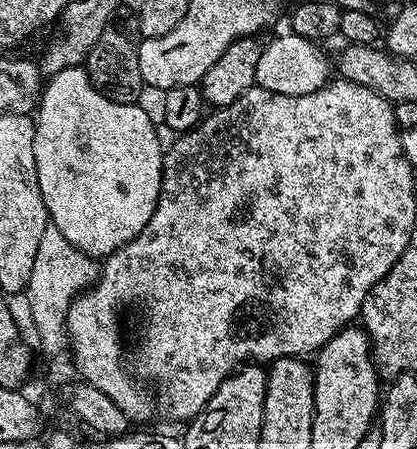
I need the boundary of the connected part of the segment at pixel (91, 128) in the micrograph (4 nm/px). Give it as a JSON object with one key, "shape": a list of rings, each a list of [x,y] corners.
{"shape":[[[83,67],[67,68],[58,74],[54,74],[43,85],[40,102],[34,112],[36,133],[34,134],[34,162],[38,170],[38,186],[42,190],[44,205],[48,211],[49,221],[62,232],[67,242],[70,242],[78,251],[93,258],[106,258],[114,250],[118,250],[126,242],[133,240],[140,231],[150,222],[150,214],[154,214],[156,203],[160,197],[162,186],[162,170],[164,169],[165,149],[160,148],[160,136],[156,133],[157,125],[150,118],[146,118],[138,105],[123,104],[106,98],[90,82],[87,71]]]}

